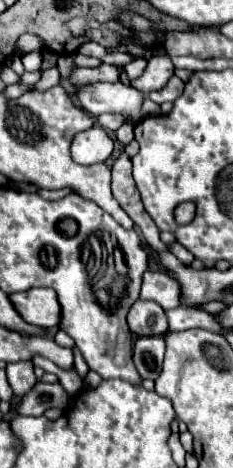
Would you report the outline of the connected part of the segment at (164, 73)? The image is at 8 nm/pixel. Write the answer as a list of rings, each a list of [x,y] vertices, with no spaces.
[[[153,55],[147,63],[147,69],[141,77],[131,81],[131,87],[139,89],[141,93],[151,93],[157,89],[163,89],[165,83],[173,77],[173,63],[169,55]]]

